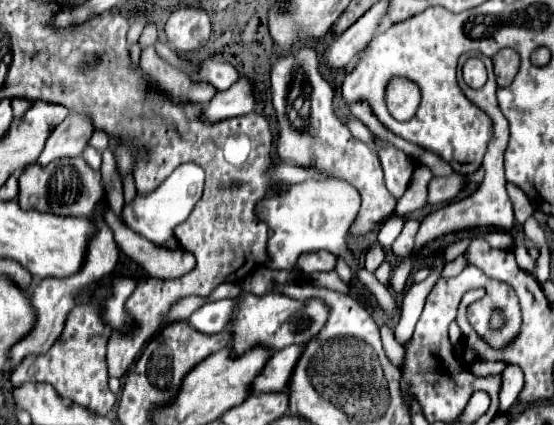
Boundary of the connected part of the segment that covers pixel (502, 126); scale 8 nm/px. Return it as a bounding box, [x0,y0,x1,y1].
[415,51,515,251]

